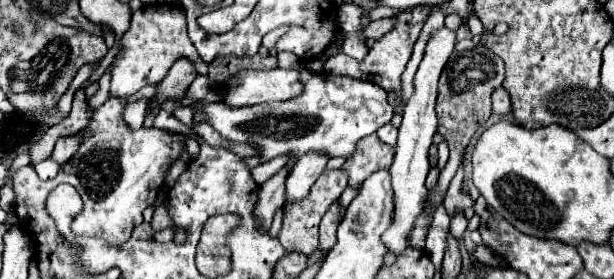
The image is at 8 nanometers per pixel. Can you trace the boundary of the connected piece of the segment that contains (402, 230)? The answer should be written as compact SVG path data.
M443 27L441 31L431 35L423 61L415 75L415 93L407 101L405 111L403 111L403 121L401 121L399 139L397 139L397 153L395 153L395 161L389 169L391 185L393 185L393 203L395 203L393 225L383 233L383 243L389 249L389 253L393 253L393 255L401 255L409 247L409 231L413 231L413 225L415 225L419 213L423 211L423 205L427 199L427 187L425 187L425 177L429 173L427 151L429 151L433 135L437 131L437 115L435 115L437 81L439 81L439 75L441 75L449 55L453 53L453 45L455 45L455 33L449 31L447 27Z

